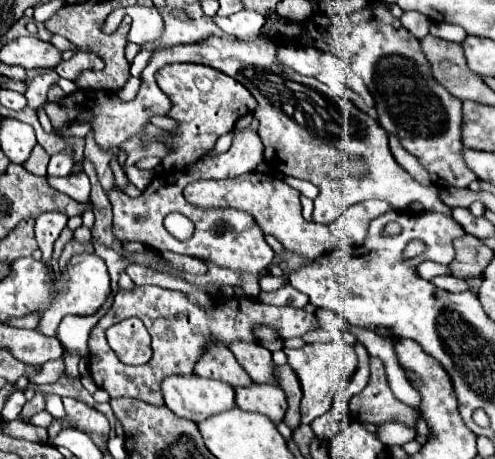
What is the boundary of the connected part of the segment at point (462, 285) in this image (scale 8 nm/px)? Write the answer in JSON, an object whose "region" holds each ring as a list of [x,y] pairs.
{"region":[[[439,276],[439,278],[433,278],[431,282],[437,288],[443,288],[447,292],[463,292],[463,290],[469,290],[467,280],[461,280],[461,278],[455,278],[455,276]]]}

